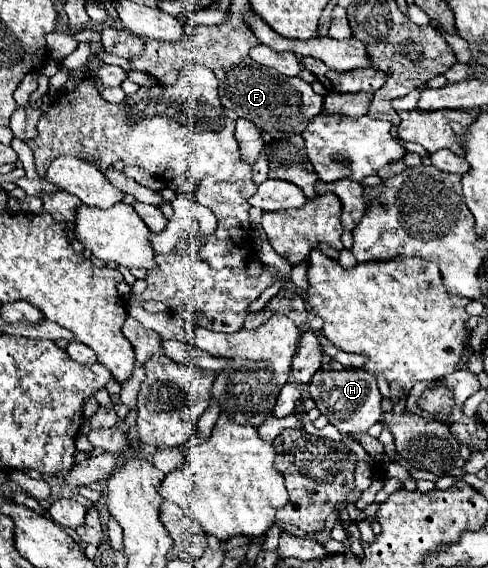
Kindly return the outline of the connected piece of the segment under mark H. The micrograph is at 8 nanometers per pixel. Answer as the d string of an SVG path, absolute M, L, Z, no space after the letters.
M338 362L324 364L310 380L310 398L316 402L316 408L328 416L342 434L366 432L372 424L380 420L380 402L382 394L376 386L376 378L362 368L344 368Z

